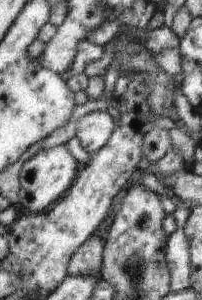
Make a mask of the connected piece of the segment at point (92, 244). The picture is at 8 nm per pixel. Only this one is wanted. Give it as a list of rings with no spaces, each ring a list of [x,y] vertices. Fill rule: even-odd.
[[[92,234],[83,244],[71,255],[68,264],[69,275],[95,275],[99,278],[102,266],[104,245],[101,238]]]

